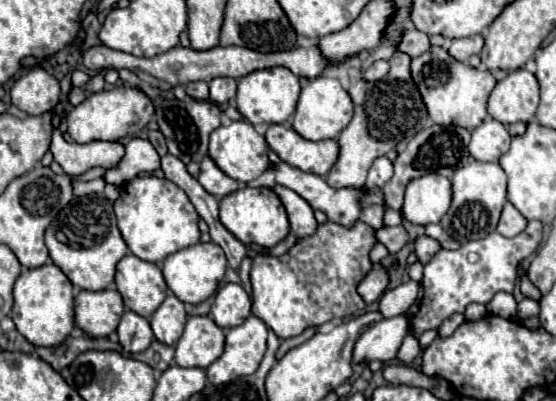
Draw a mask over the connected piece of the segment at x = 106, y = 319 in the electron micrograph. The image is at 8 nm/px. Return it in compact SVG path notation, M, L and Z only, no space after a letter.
M106 288L100 292L80 290L74 304L76 326L94 338L112 334L124 314L122 296L114 288Z

